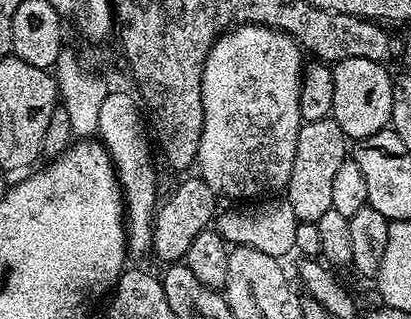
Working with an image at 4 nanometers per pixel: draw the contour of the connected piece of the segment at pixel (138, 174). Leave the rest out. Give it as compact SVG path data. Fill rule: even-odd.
M115 89L107 93L104 102L101 103L97 137L109 151L111 162L115 165L115 173L119 176L119 186L123 189L128 250L130 250L132 254L150 254L152 252L153 227L155 226L155 212L157 210L157 200L155 201L155 196L159 193L159 177L155 174L155 161L151 158L153 141L149 136L149 125L142 111L140 102L133 93L131 95L125 91L115 91Z

